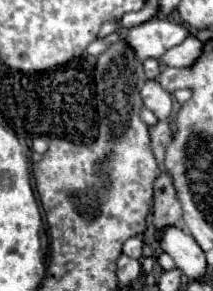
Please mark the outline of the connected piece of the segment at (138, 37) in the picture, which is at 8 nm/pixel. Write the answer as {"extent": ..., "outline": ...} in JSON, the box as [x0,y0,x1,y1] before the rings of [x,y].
{"extent":[126,18,192,60],"outline":[[[152,18],[140,26],[134,26],[126,34],[126,42],[134,48],[140,60],[160,58],[168,48],[182,44],[192,32],[184,24],[172,20]]]}

